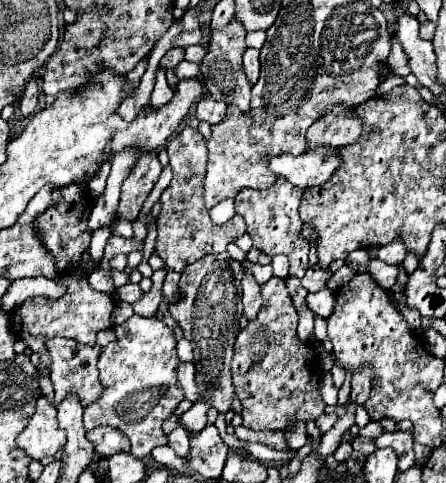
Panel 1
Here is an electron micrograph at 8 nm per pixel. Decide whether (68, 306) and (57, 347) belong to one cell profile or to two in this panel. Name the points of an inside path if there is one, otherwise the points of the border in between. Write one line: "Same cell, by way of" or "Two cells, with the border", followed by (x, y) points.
Two cells, with the border (49, 375), (49, 356), (47, 346), (45, 345), (47, 337), (73, 338), (85, 345), (96, 345), (97, 335), (102, 330), (113, 329)

